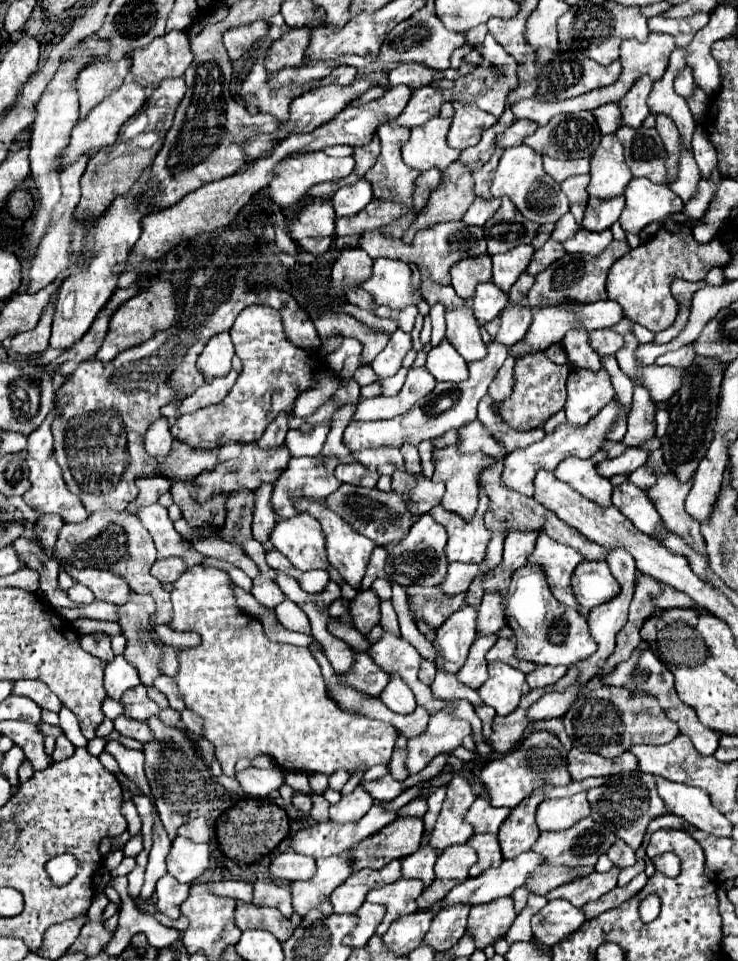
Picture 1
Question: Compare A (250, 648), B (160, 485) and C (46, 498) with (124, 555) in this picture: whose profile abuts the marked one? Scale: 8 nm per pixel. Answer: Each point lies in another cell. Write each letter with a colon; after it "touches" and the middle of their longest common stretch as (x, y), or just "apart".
A: touches (172, 608)
B: touches (130, 512)
C: touches (76, 522)

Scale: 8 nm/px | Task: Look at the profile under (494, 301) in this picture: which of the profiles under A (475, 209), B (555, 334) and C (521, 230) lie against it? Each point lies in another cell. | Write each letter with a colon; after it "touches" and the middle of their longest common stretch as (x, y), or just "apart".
A: apart
B: apart
C: apart

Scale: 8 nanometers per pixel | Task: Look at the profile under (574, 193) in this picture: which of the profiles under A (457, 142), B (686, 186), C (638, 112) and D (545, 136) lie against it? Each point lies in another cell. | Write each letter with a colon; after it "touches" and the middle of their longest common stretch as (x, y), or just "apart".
A: apart
B: apart
C: apart
D: apart

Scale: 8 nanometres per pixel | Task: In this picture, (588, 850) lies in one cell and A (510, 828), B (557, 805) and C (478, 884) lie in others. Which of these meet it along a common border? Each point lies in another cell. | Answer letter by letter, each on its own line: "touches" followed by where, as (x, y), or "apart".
A: touches (536, 840)
B: touches (565, 828)
C: touches (538, 853)

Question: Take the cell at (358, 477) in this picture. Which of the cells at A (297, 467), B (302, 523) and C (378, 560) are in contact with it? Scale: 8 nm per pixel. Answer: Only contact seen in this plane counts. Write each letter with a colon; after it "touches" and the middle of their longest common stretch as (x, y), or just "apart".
A: touches (337, 478)
B: apart
C: apart

